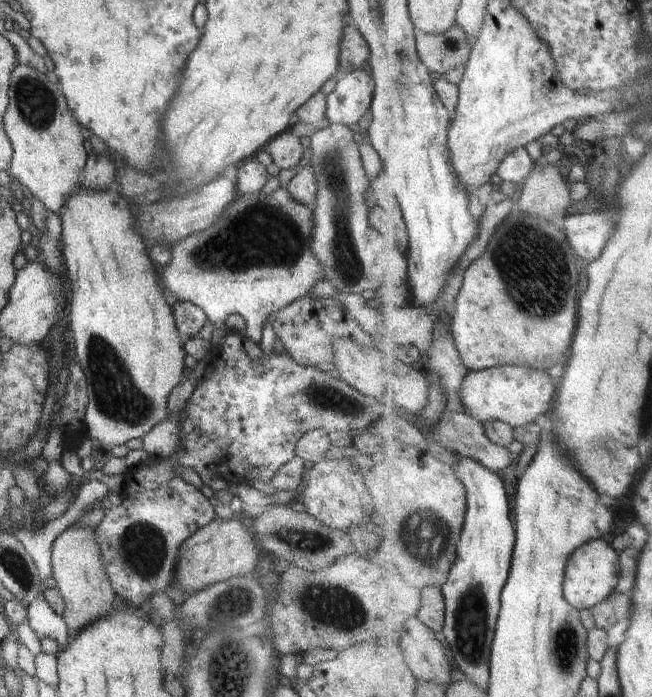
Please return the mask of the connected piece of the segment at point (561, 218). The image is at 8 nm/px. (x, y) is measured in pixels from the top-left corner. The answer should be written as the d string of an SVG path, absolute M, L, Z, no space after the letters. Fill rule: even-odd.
M556 164L538 165L522 184L519 207L526 213L563 228L573 206L566 176Z

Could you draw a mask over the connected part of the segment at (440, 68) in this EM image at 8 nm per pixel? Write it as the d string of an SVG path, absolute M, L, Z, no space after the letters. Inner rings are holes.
M458 22L446 34L432 36L417 31L417 37L419 52L435 77L457 66L467 66L472 56L473 48L468 42L468 35Z

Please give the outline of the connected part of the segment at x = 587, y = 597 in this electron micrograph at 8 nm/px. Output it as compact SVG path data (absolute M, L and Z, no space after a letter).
M603 538L591 540L578 548L569 562L567 569L568 580L566 580L566 598L572 600L572 604L578 610L588 610L597 607L598 604L608 600L617 592L622 576L622 558L614 550L612 543L606 542Z

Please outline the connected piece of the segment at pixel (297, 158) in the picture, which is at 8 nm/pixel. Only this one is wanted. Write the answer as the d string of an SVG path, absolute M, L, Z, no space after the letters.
M290 129L276 136L265 148L279 169L288 170L304 162L304 149L301 141Z

